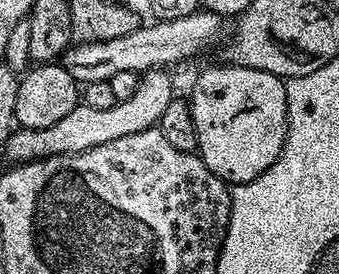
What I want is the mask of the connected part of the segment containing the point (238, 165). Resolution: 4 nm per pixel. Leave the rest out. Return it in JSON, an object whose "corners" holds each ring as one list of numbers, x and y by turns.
{"corners":[[239,64,225,67,204,69,194,80,188,103,198,135,197,155,212,174,233,186,260,178,280,158,290,119,283,77]]}

